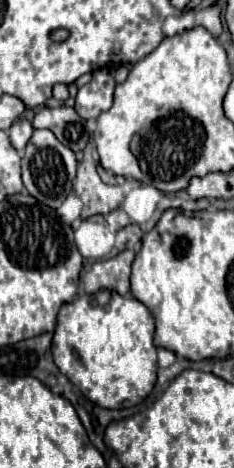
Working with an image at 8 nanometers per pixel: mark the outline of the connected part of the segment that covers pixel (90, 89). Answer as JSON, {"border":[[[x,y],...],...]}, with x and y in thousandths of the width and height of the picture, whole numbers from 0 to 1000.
{"border":[[[462,145],[402,150],[393,158],[402,158],[393,171],[359,179],[325,205],[325,239],[359,256],[419,252],[436,239],[453,239],[479,226],[479,201],[496,184]]]}

